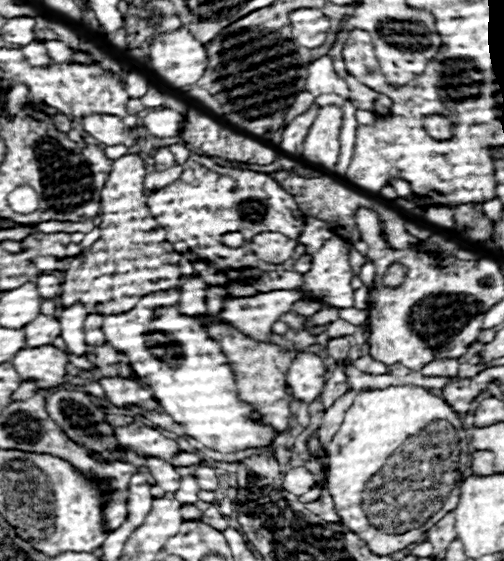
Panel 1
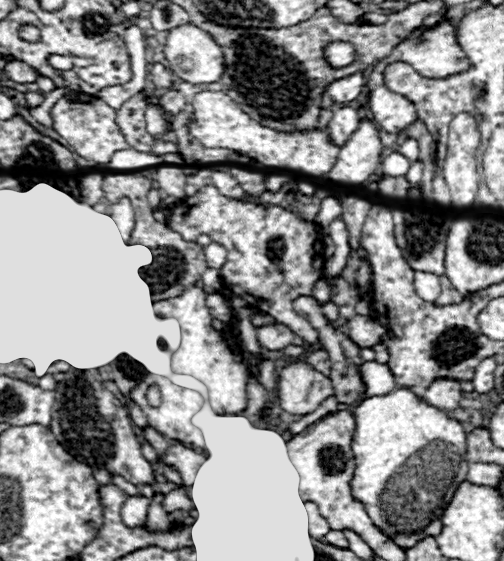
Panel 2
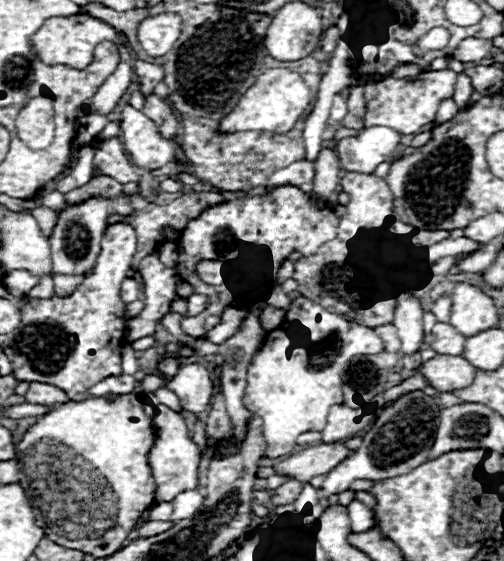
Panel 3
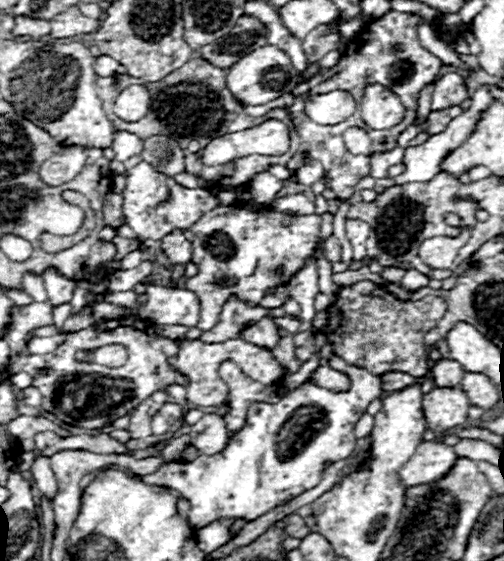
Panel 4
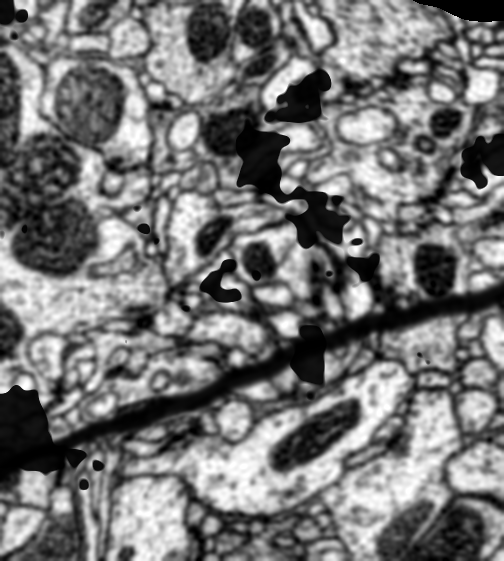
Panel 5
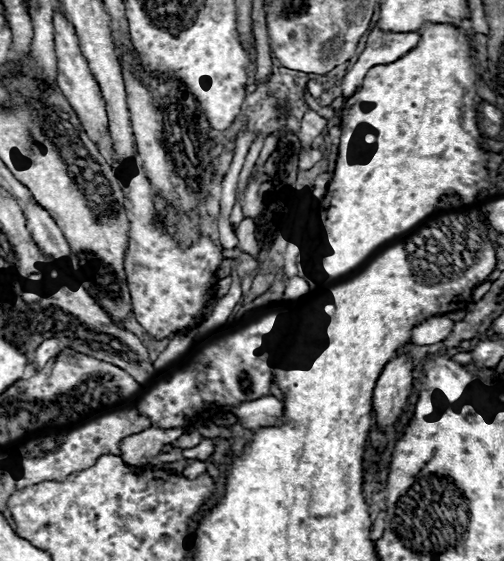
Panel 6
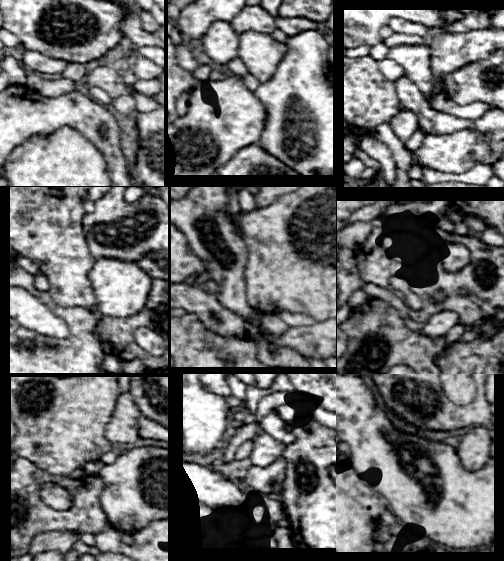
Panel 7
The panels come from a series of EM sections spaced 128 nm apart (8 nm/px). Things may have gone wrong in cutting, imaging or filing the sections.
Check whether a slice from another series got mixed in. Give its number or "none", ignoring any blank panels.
6

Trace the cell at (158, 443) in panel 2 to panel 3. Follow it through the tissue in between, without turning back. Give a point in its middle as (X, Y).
(343, 423)

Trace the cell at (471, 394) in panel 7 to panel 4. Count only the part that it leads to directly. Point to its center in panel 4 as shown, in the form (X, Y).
(243, 390)

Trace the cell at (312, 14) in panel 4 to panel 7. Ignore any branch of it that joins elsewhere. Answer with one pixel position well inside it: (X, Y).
(126, 231)

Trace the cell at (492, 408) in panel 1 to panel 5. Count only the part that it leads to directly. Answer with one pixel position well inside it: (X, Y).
(21, 525)

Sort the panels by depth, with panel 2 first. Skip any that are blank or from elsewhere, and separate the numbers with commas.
2, 3, 1, 4, 5, 7

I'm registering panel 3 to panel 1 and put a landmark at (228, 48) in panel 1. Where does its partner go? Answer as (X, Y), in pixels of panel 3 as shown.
(236, 38)

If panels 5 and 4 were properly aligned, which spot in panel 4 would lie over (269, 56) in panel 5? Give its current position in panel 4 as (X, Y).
(230, 44)

